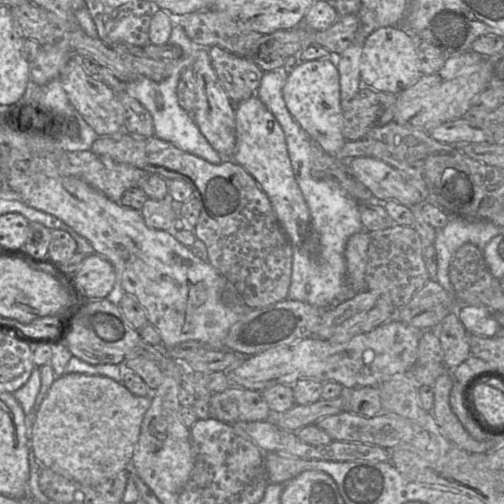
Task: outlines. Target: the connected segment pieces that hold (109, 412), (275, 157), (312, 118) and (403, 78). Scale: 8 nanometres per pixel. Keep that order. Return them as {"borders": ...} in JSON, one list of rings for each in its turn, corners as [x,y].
{"borders":[[[[80,373],[57,376],[32,427],[31,450],[42,467],[83,485],[97,485],[129,469],[152,395],[133,395],[123,383]]],[[[255,95],[235,105],[236,144],[232,159],[242,166],[258,183],[269,198],[277,220],[293,247],[298,247],[308,256],[315,256],[319,251],[319,236],[315,231],[309,208],[296,182],[288,155],[285,135],[274,115]]],[[[329,58],[299,62],[287,75],[282,89],[287,109],[302,129],[331,156],[341,159],[346,142],[343,136],[343,110],[337,66]]],[[[405,26],[381,27],[372,32],[364,41],[360,59],[360,78],[363,86],[375,90],[399,94],[421,74],[417,54],[417,40]]]]}

